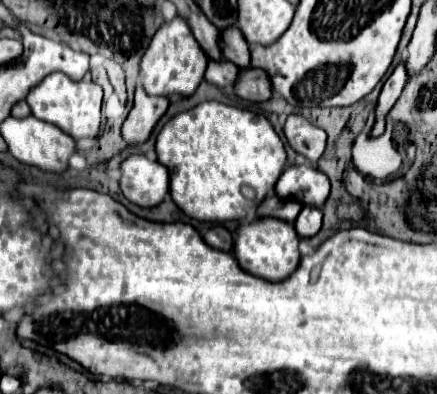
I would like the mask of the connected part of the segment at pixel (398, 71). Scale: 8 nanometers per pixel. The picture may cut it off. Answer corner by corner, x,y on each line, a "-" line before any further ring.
402,61
382,87
382,93
378,97
378,107
376,107
376,125
372,129
372,135
382,135
384,133
384,117
392,109
396,99
400,97
406,81
408,81
408,71
406,71
406,63

